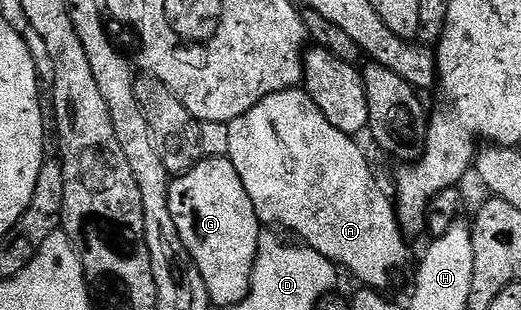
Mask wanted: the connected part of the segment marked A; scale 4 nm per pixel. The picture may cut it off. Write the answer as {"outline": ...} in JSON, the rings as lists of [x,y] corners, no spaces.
{"outline":[[[293,88],[266,96],[250,112],[228,123],[228,159],[234,164],[261,223],[289,230],[303,245],[329,258],[341,271],[349,270],[365,287],[387,291],[392,277],[408,262],[406,235],[396,218],[393,199],[376,183],[368,158],[351,134],[338,132],[303,89]]]}

